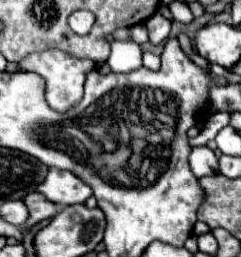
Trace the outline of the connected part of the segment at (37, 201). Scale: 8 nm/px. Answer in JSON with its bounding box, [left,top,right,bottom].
[24,192,56,230]

